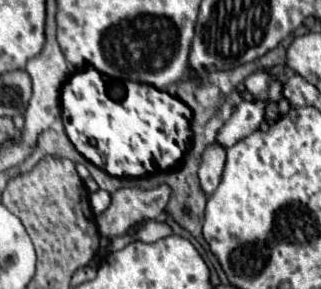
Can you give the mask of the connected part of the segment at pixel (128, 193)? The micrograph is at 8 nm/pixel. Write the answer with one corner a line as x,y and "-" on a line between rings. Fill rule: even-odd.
160,184
156,188
120,188
112,194
112,204
106,212
96,216
98,232
102,236
122,236
126,230
140,222
158,218
160,212
164,212
168,198
170,198
170,186

